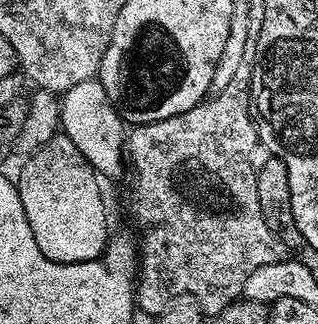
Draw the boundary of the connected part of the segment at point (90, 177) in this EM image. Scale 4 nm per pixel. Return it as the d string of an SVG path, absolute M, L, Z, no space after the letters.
M58 132L42 148L29 155L16 176L19 199L22 200L26 220L29 221L31 236L39 251L54 263L80 263L97 261L107 246L110 230L106 224L106 204L98 184L99 177L93 167L86 161L83 150L63 132Z

